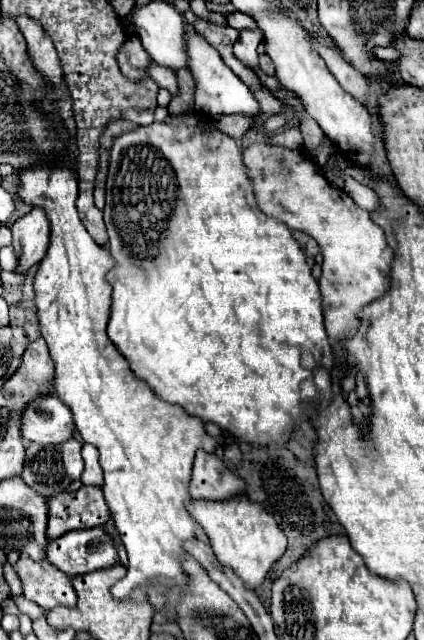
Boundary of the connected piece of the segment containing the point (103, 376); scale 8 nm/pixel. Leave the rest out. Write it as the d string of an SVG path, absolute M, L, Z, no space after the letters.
M20 16L16 22L26 38L34 66L54 86L54 92L42 102L42 110L54 112L62 118L72 138L72 154L64 168L24 170L20 172L18 190L24 202L46 210L52 228L50 246L36 272L34 290L40 332L56 364L54 390L60 400L70 406L82 440L96 446L100 452L104 498L112 512L116 532L128 552L128 574L110 588L112 598L130 600L134 590L148 590L152 588L152 580L168 578L172 580L172 586L166 588L166 606L154 610L152 620L156 624L176 622L176 602L188 588L188 574L184 572L182 562L190 556L188 550L184 550L184 544L196 540L196 530L200 528L186 510L186 502L192 500L188 494L192 462L198 448L214 452L216 442L204 432L204 422L200 422L200 418L188 416L180 406L156 398L154 390L134 376L128 360L106 336L112 294L106 274L114 262L110 252L96 244L88 230L84 230L76 212L79 192L74 172L74 158L78 154L74 144L76 123L72 120L70 102L56 102L68 100L58 54L52 40L36 20Z

